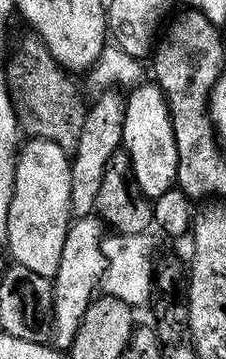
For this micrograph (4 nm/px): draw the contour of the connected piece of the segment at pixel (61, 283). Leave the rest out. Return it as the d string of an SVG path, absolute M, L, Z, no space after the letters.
M76 216L67 227L65 247L61 247L61 263L57 267L53 278L53 292L51 308L55 325L63 329L64 342L70 343L74 339L78 325L82 321L87 305L96 296L103 279L105 258L103 243L105 240L105 225L98 216Z

